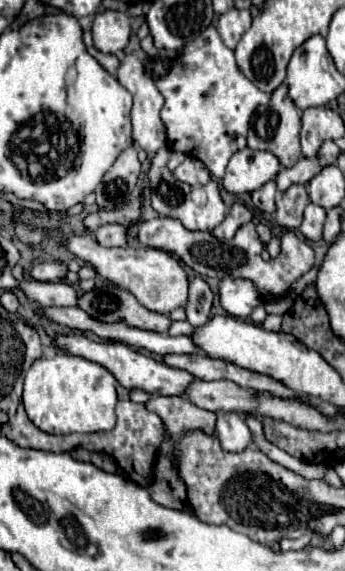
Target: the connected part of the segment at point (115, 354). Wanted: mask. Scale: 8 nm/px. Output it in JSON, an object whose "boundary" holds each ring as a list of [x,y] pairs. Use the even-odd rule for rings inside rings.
{"boundary":[[[57,336],[55,344],[59,348],[65,348],[69,354],[83,356],[91,362],[105,366],[117,378],[117,382],[127,390],[141,388],[141,390],[155,394],[155,396],[185,396],[185,390],[195,380],[193,376],[189,376],[189,372],[179,370],[179,368],[171,368],[163,362],[157,362],[151,356],[145,356],[145,354],[129,348],[123,342],[93,342],[93,340],[87,340],[85,336]]]}

